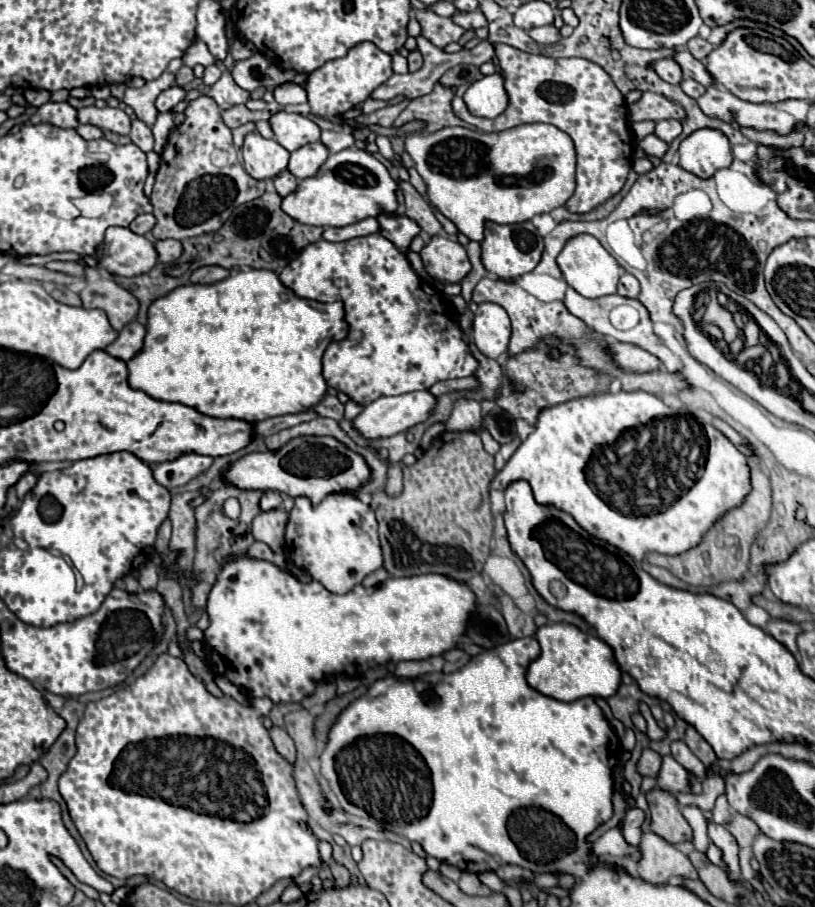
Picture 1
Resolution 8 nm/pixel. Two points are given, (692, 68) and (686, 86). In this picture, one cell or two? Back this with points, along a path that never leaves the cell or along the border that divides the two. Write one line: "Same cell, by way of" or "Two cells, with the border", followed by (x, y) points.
Two cells, with the border (684, 77), (693, 78), (693, 80), (700, 82), (701, 84), (703, 84), (703, 86), (706, 86), (707, 88)

